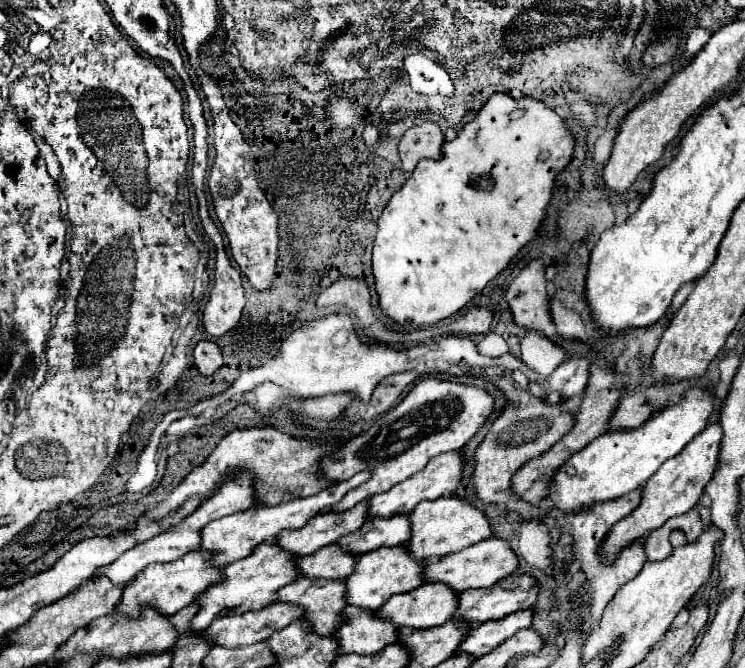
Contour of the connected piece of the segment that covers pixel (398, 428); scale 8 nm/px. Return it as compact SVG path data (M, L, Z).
M434 377L418 381L414 389L394 409L376 419L376 423L364 435L350 439L336 457L328 457L322 461L322 471L330 481L350 479L364 469L372 473L370 481L362 483L356 489L350 489L350 493L346 493L346 497L342 499L342 505L334 505L332 511L350 509L366 497L384 493L396 483L402 483L414 473L422 471L432 457L464 447L492 413L494 399L480 387L440 381Z

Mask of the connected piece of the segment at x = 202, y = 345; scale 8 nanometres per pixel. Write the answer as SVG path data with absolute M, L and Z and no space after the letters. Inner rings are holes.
M200 341L194 347L194 361L202 375L212 375L214 371L218 371L222 367L220 347L212 341Z

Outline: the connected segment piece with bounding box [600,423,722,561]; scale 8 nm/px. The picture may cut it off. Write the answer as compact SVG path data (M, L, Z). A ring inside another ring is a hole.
M718 423L708 425L702 433L698 433L698 437L694 437L694 441L690 441L690 445L686 445L686 449L682 449L682 453L678 453L678 457L666 461L666 465L662 465L662 469L658 469L658 473L654 473L654 477L646 481L646 485L642 487L640 505L630 515L620 519L618 525L614 525L614 529L610 531L608 539L602 543L600 555L604 557L604 561L612 561L618 549L624 549L632 541L662 527L670 517L688 513L696 505L704 487L712 479L714 469L718 467L720 443L722 443L722 427Z

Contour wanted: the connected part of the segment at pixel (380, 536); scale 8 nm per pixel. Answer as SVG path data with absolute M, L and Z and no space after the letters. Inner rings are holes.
M406 515L398 517L374 517L366 521L358 533L350 533L338 541L344 549L362 555L380 547L394 547L404 545L410 541L410 521Z

